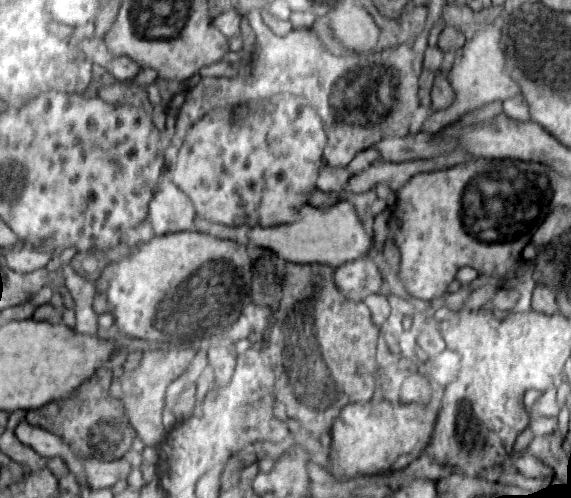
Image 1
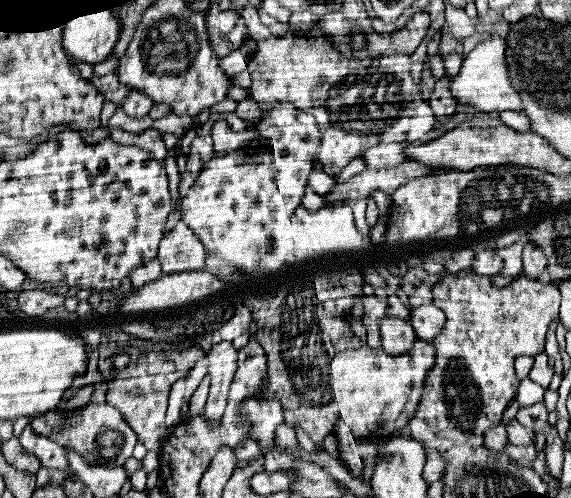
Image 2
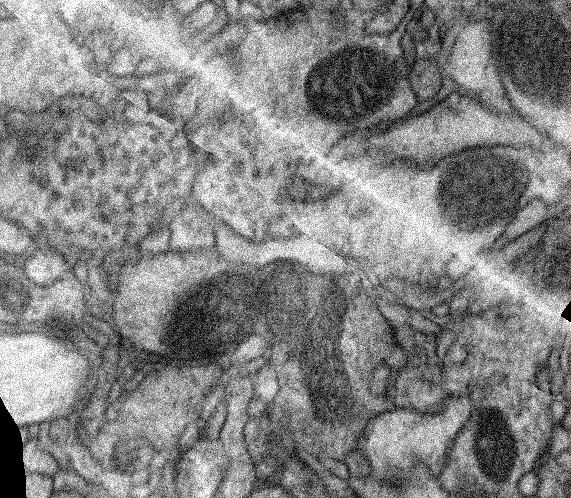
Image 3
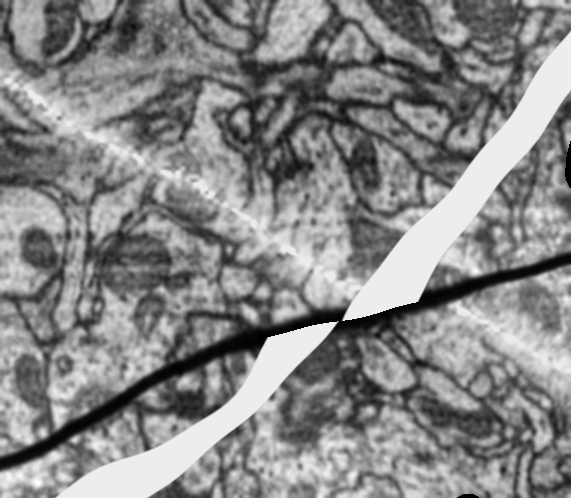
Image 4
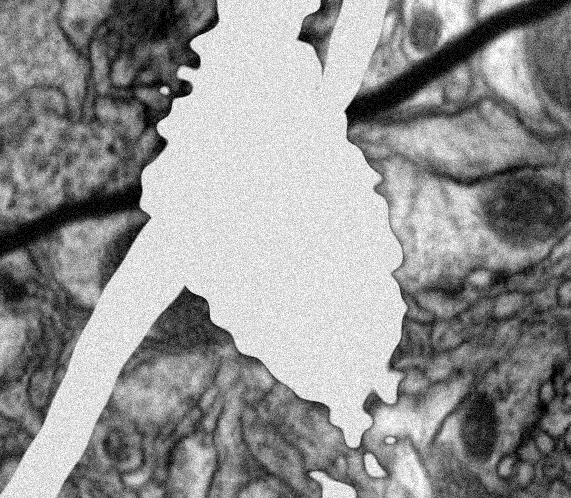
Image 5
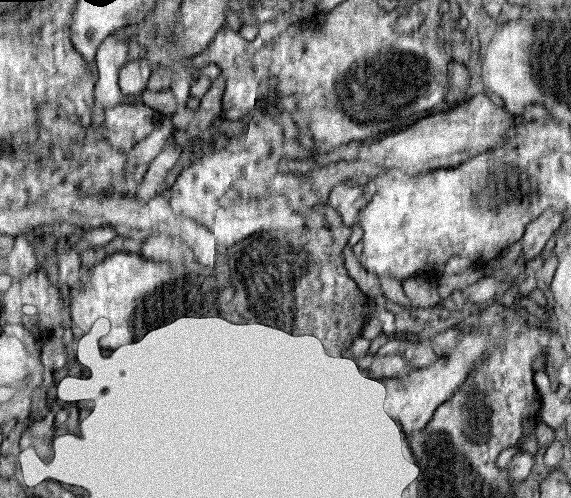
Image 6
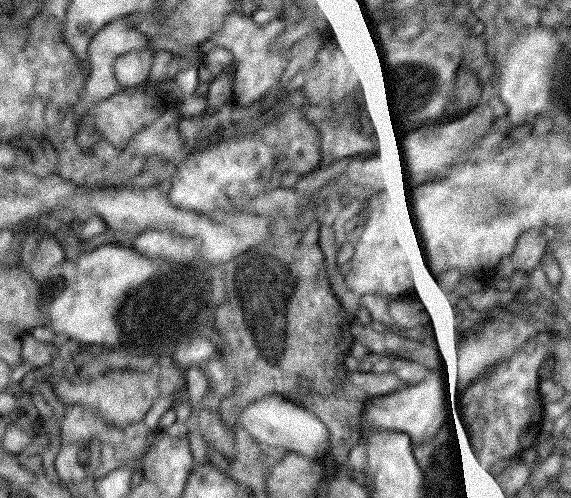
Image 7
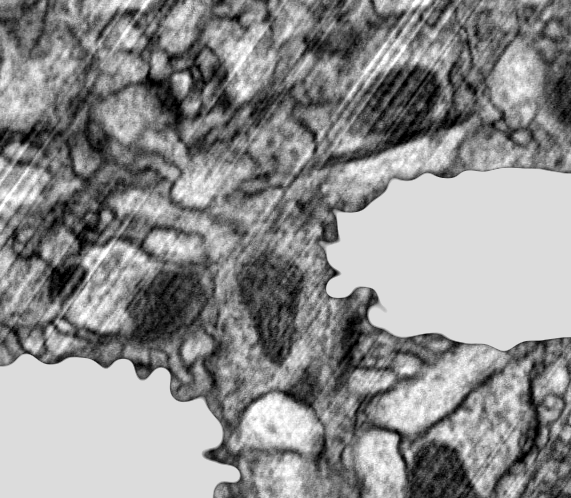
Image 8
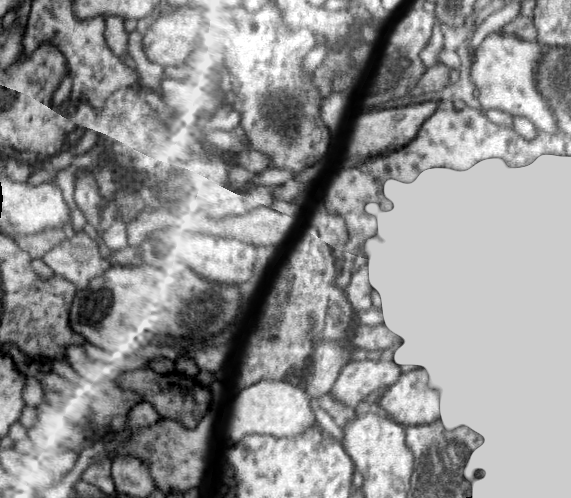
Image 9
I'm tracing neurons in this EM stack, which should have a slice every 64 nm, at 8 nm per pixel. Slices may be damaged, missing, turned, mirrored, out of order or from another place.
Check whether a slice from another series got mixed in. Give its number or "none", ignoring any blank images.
4

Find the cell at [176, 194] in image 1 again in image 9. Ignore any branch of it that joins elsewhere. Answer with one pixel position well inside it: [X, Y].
[223, 260]

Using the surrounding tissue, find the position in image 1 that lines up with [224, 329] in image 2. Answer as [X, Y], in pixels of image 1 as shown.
[222, 334]

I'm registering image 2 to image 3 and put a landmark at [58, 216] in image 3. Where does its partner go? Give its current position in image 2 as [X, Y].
[48, 247]

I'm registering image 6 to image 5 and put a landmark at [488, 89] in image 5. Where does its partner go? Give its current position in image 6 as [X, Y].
[481, 86]

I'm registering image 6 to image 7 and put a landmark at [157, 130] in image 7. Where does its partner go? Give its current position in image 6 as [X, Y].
[156, 141]

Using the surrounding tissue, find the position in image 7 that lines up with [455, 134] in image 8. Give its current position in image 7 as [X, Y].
[450, 133]

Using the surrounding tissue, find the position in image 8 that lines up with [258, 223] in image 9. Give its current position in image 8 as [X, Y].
[215, 215]

